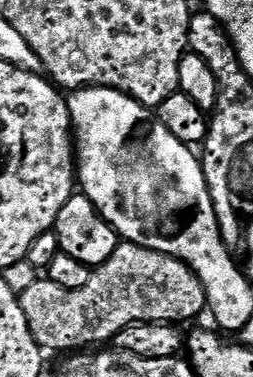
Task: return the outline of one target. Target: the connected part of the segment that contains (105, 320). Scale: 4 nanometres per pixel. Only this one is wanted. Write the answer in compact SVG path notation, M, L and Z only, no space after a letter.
M127 242L120 243L104 264L92 269L90 282L86 282L82 290L62 290L62 286L53 280L39 278L19 297L22 314L26 314L26 322L40 349L49 353L68 352L64 354L88 350L91 344L107 345L104 344L107 340L108 343L115 341L120 331L131 324L176 324L180 320L192 320L200 311L205 311L208 303L202 282L190 270L190 266L170 254Z

